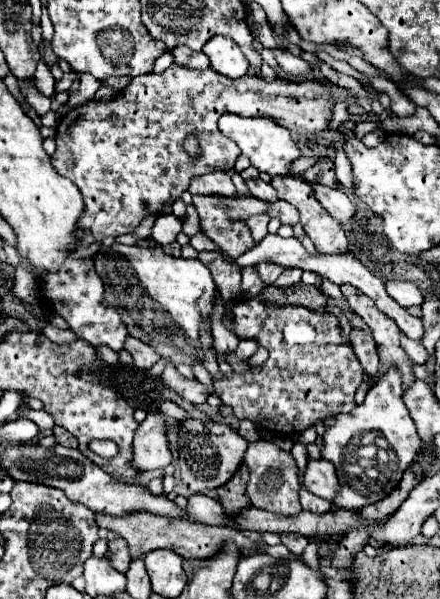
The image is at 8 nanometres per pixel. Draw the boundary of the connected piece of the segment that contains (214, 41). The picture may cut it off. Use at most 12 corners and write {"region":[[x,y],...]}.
{"region":[[214,35],[202,49],[214,71],[238,79],[248,59],[234,39]]}

